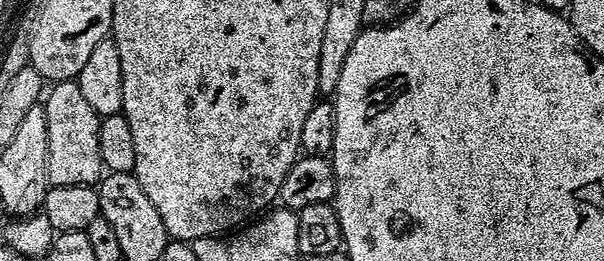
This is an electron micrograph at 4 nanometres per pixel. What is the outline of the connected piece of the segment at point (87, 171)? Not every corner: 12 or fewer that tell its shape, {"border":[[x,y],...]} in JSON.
{"border":[[75,80],[43,102],[49,186],[96,185],[101,117]]}

